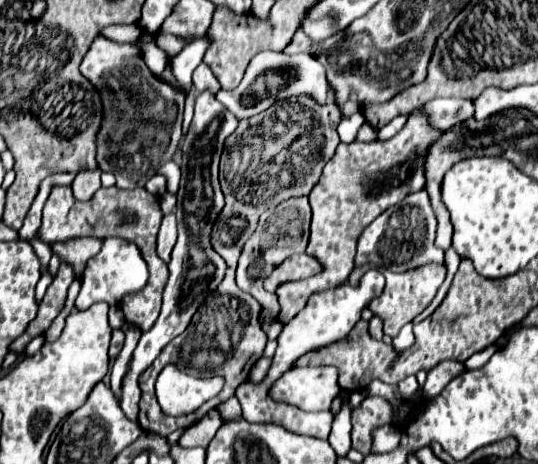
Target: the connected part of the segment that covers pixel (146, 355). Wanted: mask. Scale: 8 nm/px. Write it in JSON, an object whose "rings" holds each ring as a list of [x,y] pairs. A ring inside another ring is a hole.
{"rings":[[[205,90],[197,96],[193,122],[181,144],[181,150],[183,150],[181,186],[177,192],[177,210],[175,210],[179,236],[177,236],[177,244],[173,248],[171,262],[169,262],[169,280],[163,290],[161,314],[149,330],[141,332],[141,338],[137,342],[129,370],[123,380],[121,410],[125,412],[129,420],[137,420],[137,414],[139,414],[139,396],[141,396],[139,376],[145,372],[147,366],[151,366],[151,362],[159,356],[163,346],[187,328],[191,316],[197,312],[205,296],[211,296],[217,290],[219,282],[223,280],[225,262],[211,246],[211,228],[225,206],[223,192],[217,180],[219,156],[223,150],[225,138],[233,134],[235,128],[237,128],[237,118],[215,98],[215,94]]]}

